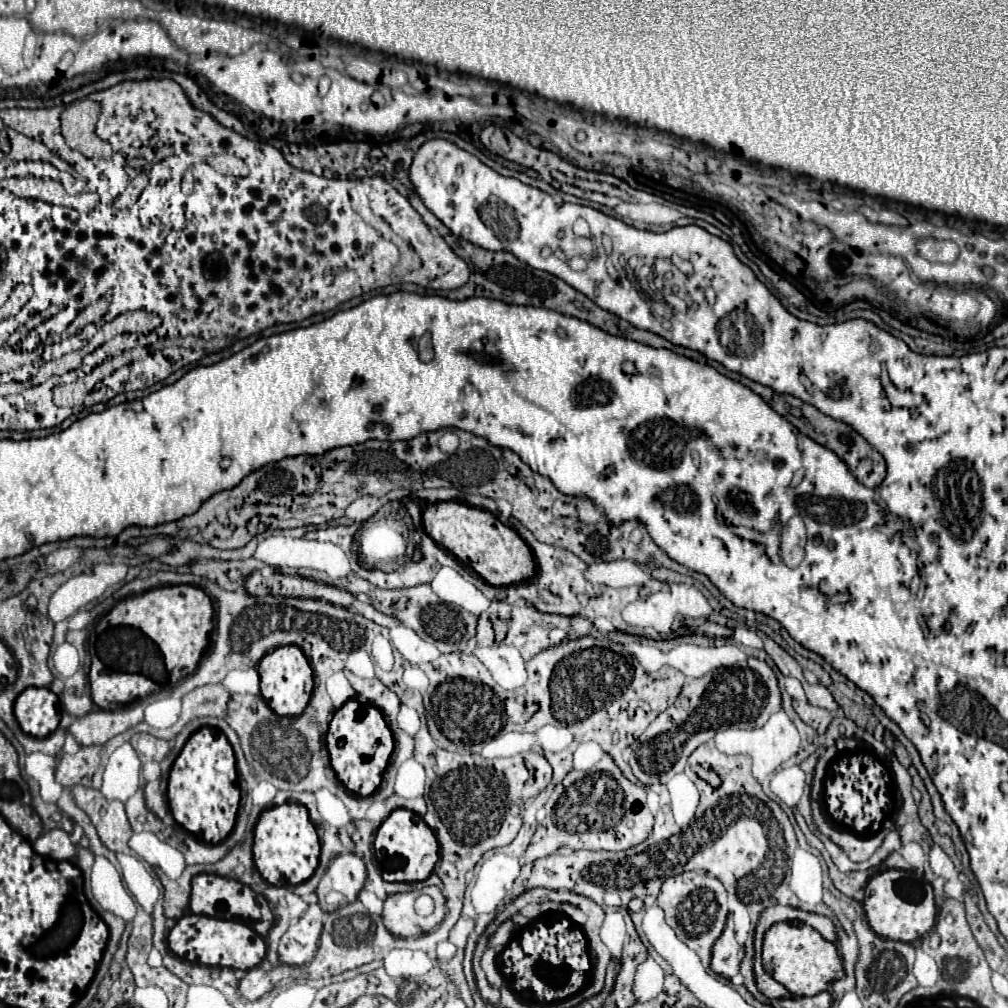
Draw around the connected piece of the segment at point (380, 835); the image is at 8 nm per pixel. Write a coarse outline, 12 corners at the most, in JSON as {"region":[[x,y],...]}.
{"region":[[399,808],[379,826],[383,880],[427,880],[439,842],[423,818]]}

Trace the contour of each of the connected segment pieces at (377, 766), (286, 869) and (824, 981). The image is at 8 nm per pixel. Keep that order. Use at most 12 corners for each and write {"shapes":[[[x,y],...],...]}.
{"shapes":[[[347,700],[327,750],[337,778],[371,796],[393,754],[373,704]],[[303,804],[261,814],[253,858],[275,886],[309,880],[319,836]],[[771,926],[763,968],[793,996],[827,990],[843,962],[815,928]]]}

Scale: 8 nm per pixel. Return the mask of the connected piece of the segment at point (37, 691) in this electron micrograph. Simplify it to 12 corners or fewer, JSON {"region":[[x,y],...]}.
{"region":[[27,688],[15,702],[23,732],[49,736],[61,720],[57,694]]}

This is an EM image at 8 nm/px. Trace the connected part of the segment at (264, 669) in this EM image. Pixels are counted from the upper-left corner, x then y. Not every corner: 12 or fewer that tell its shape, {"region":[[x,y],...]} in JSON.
{"region":[[297,646],[259,662],[261,696],[279,716],[299,716],[313,670]]}

